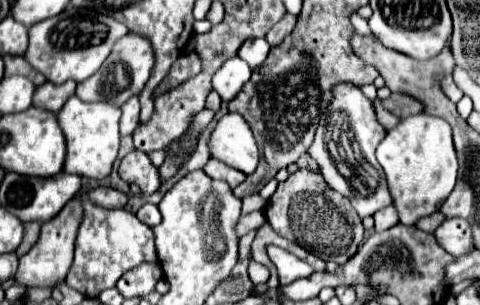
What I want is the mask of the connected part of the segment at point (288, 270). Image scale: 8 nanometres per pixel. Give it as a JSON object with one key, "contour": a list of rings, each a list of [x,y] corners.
{"contour":[[[273,244],[267,246],[267,254],[279,270],[279,284],[281,285],[290,284],[297,278],[306,278],[313,273],[313,268],[305,260],[299,260],[291,252],[285,252]]]}

